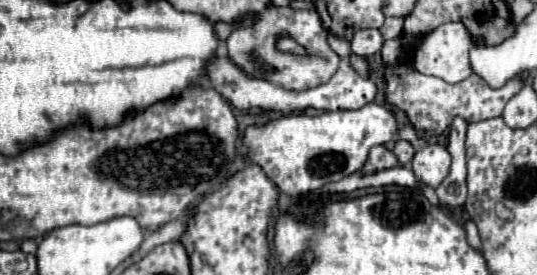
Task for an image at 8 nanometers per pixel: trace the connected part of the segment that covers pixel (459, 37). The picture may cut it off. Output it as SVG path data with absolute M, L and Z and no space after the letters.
M444 23L422 39L414 53L414 67L440 79L466 79L472 75L470 41L462 23Z

